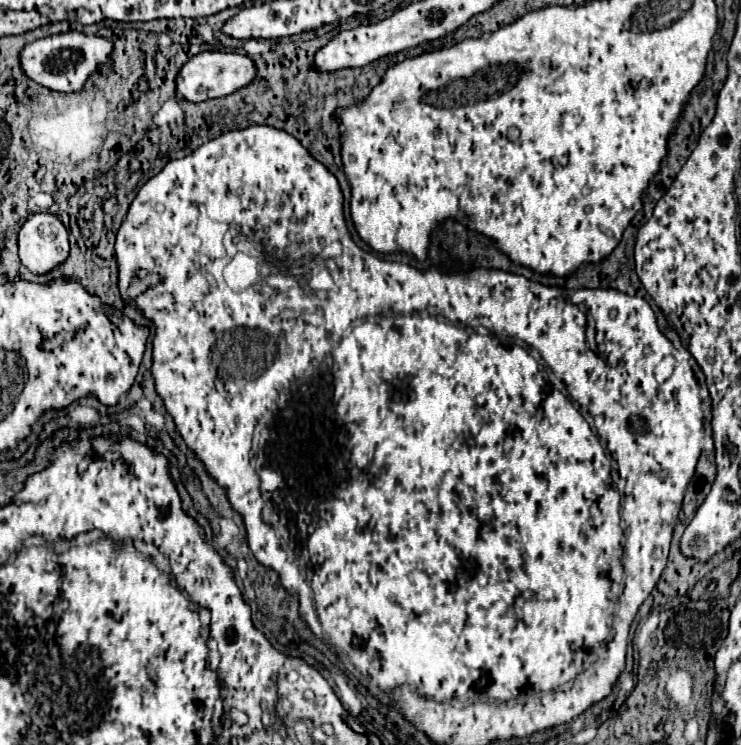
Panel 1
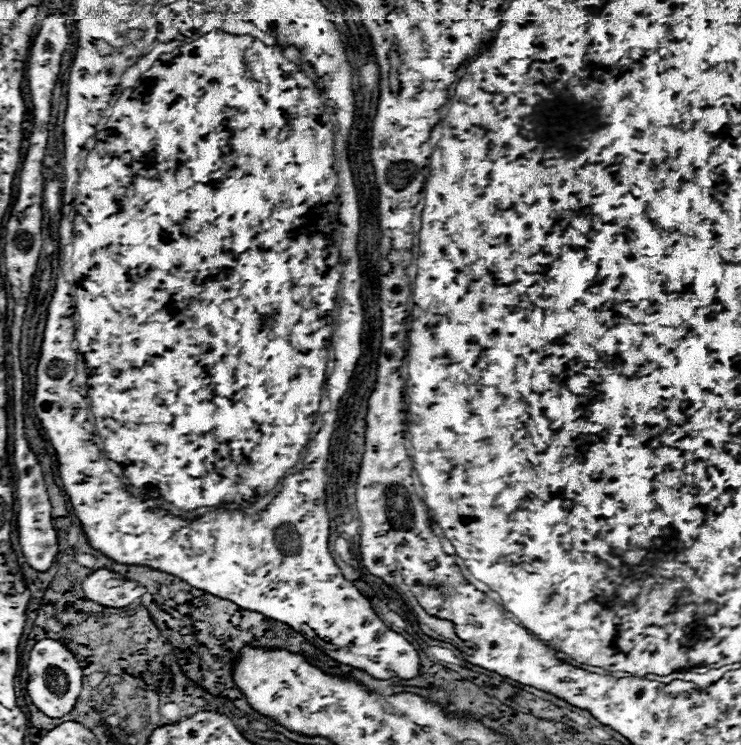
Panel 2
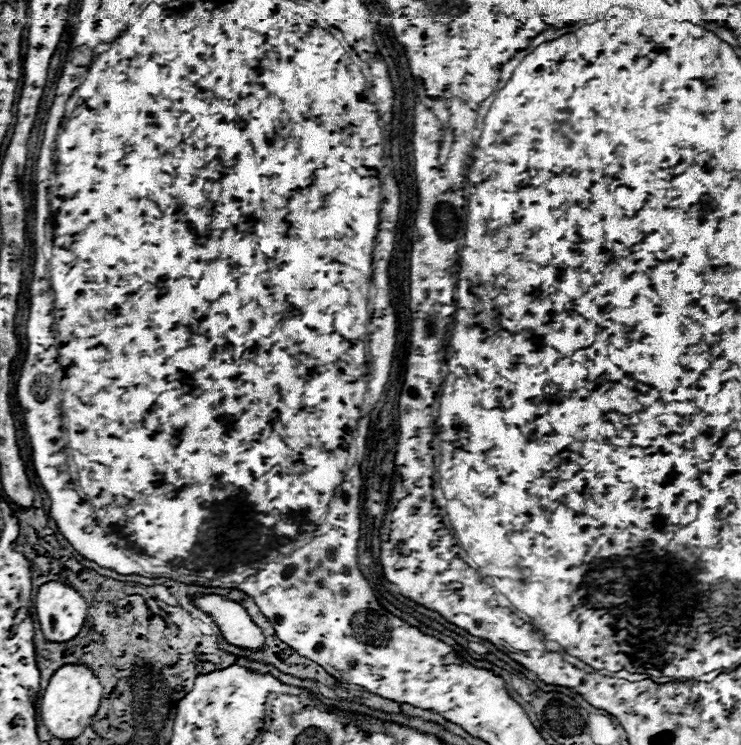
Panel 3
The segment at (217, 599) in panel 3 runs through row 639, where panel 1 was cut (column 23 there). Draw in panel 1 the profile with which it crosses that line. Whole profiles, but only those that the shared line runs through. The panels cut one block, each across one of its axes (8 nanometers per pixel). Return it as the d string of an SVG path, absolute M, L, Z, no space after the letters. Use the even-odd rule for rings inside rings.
M32 214L18 232L18 254L34 274L46 274L68 256L68 232L56 214Z

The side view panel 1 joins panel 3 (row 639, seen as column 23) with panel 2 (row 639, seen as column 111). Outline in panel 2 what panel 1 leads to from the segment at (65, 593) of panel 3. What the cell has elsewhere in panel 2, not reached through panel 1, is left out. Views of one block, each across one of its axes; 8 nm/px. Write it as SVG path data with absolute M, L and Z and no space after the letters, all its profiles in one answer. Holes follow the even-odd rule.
M38 640L28 658L28 696L50 718L60 718L72 710L82 690L82 668L76 656L58 640Z

